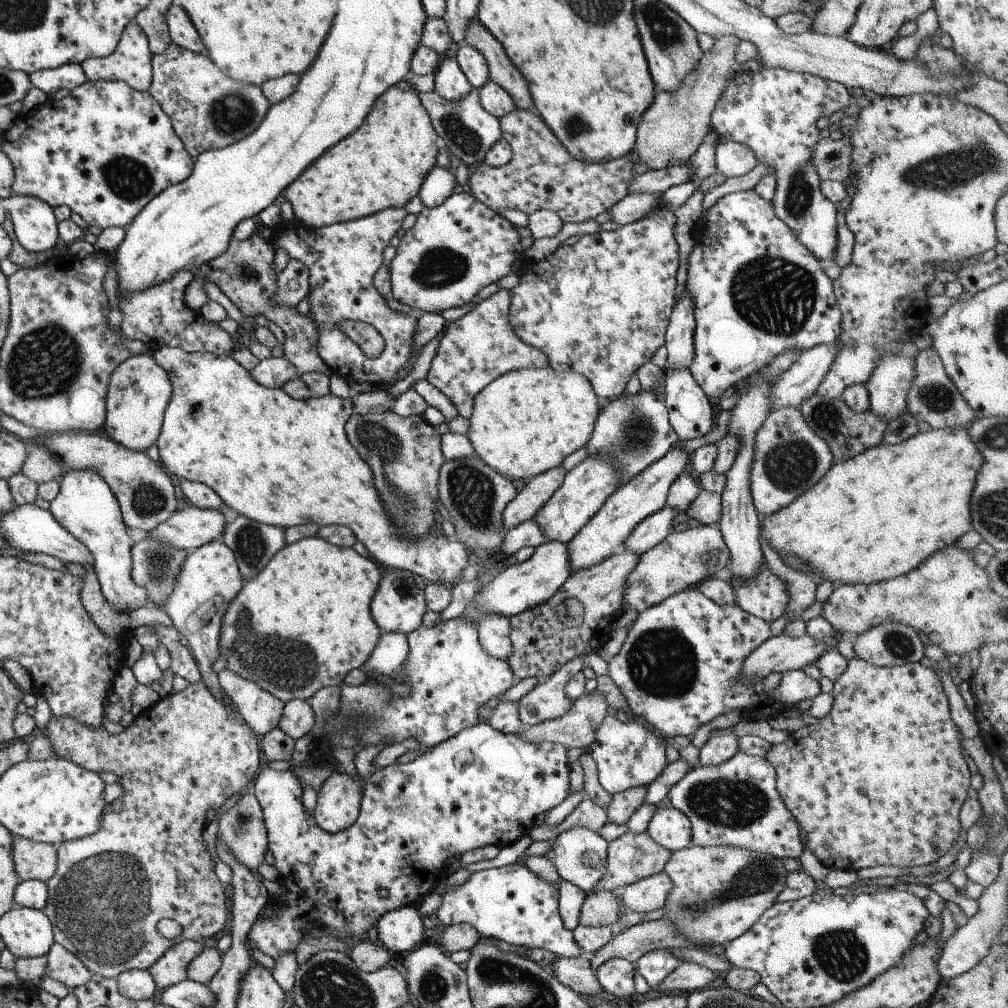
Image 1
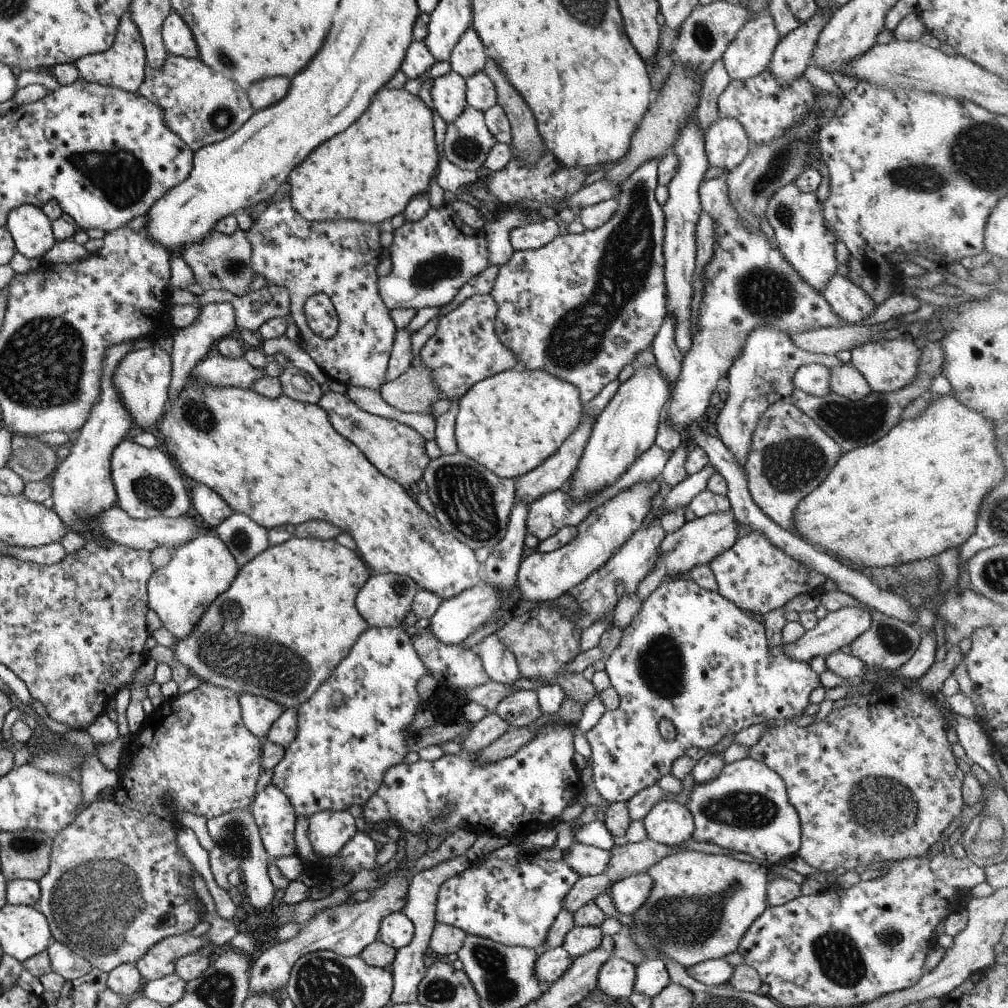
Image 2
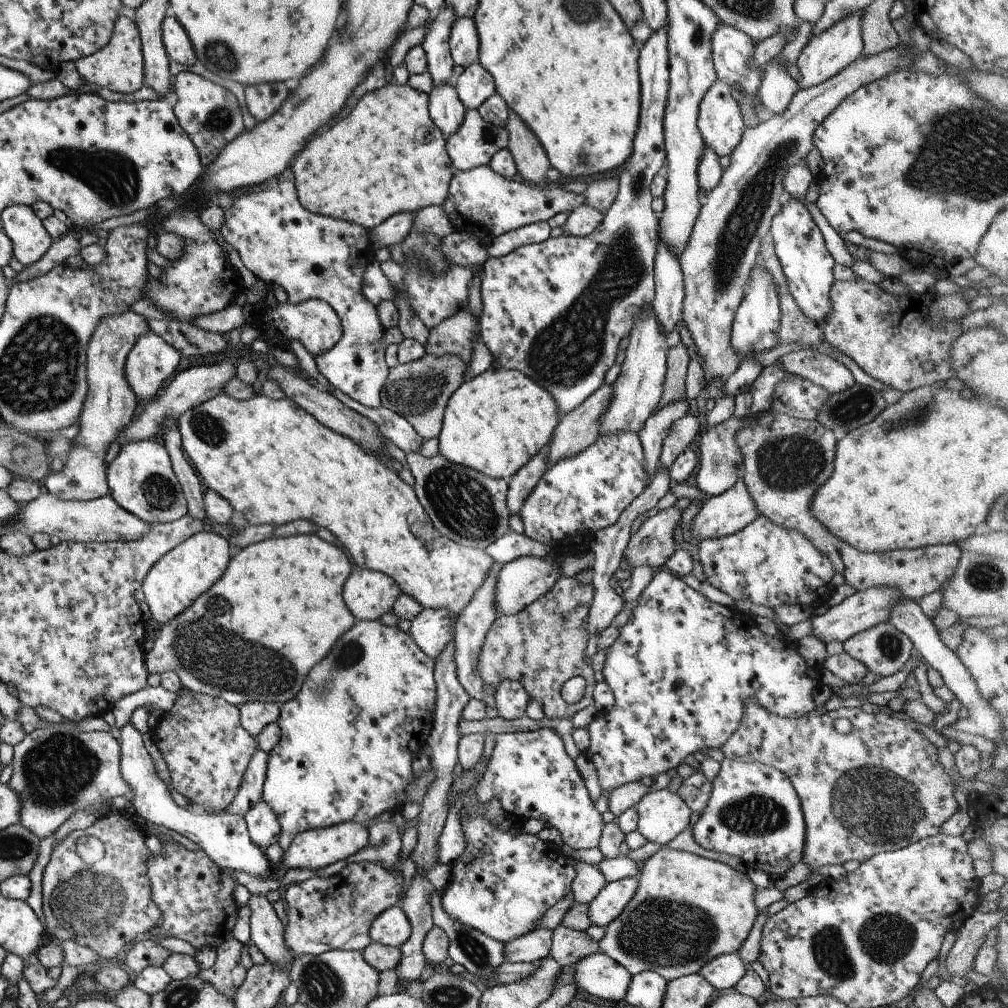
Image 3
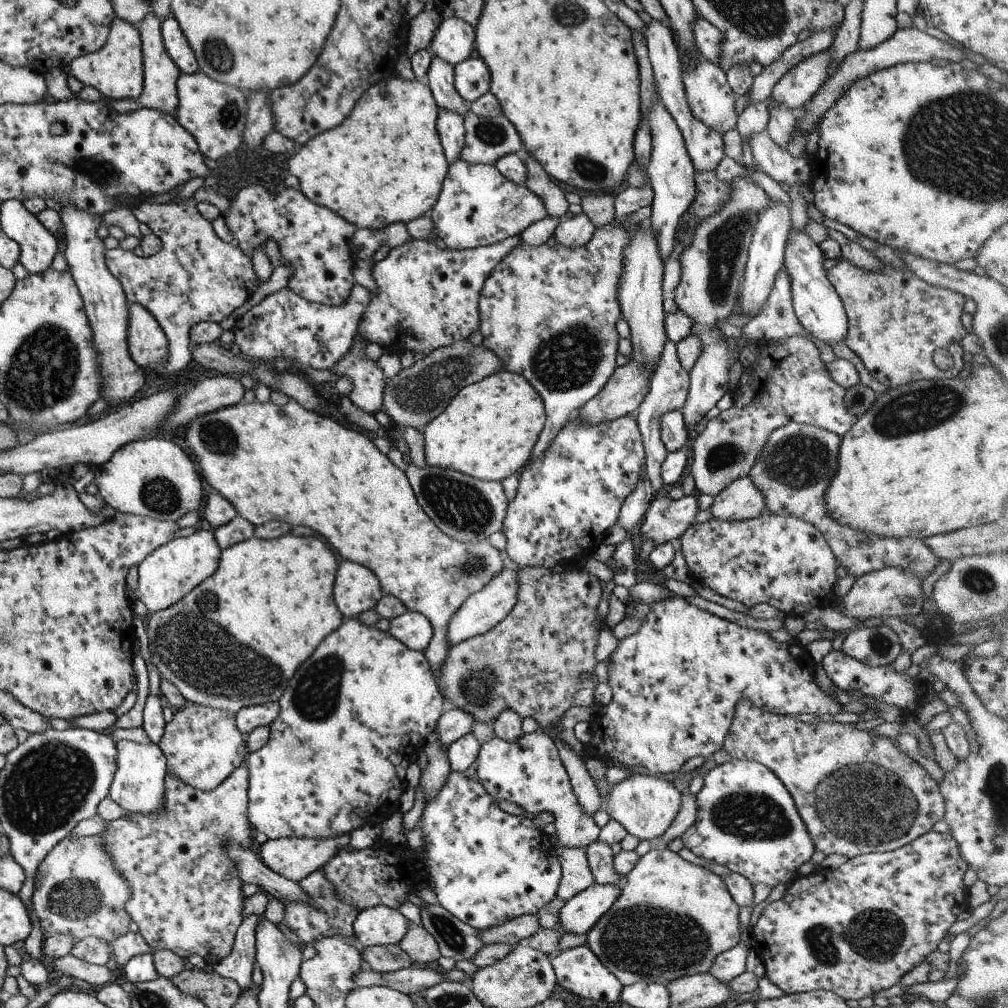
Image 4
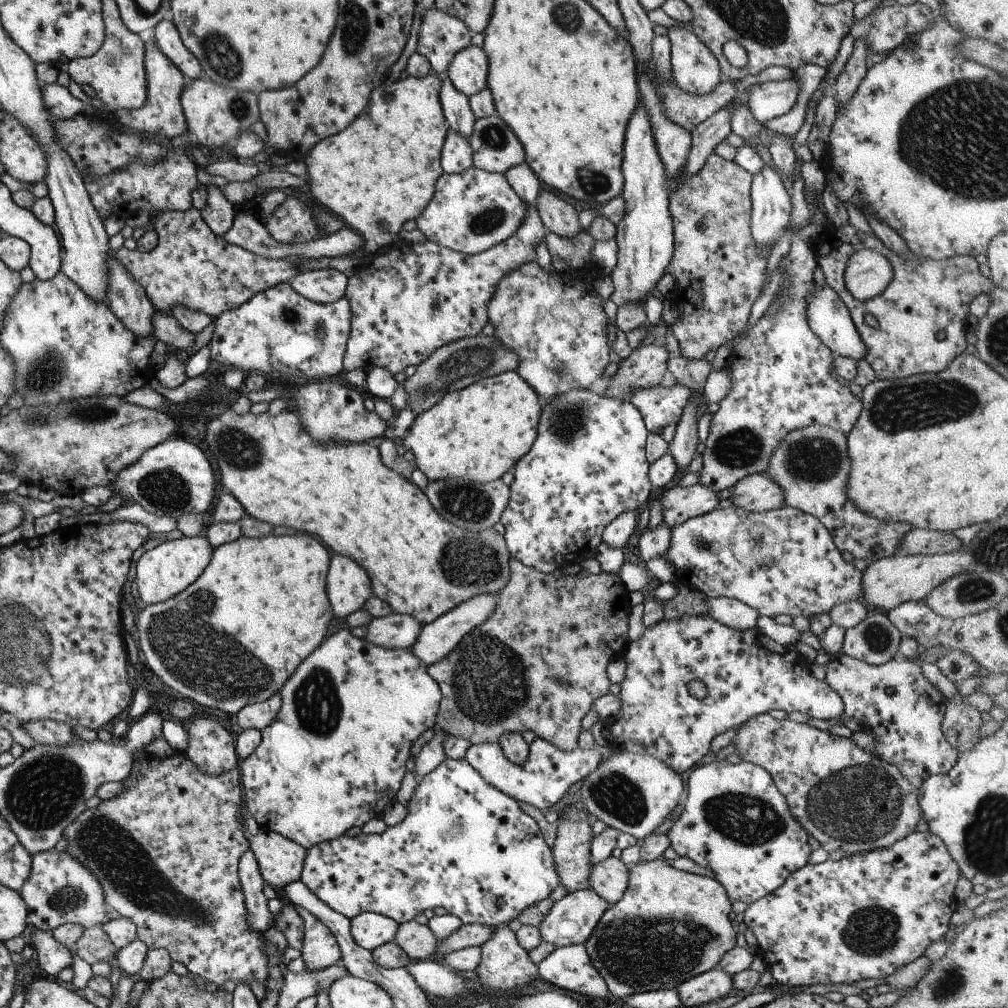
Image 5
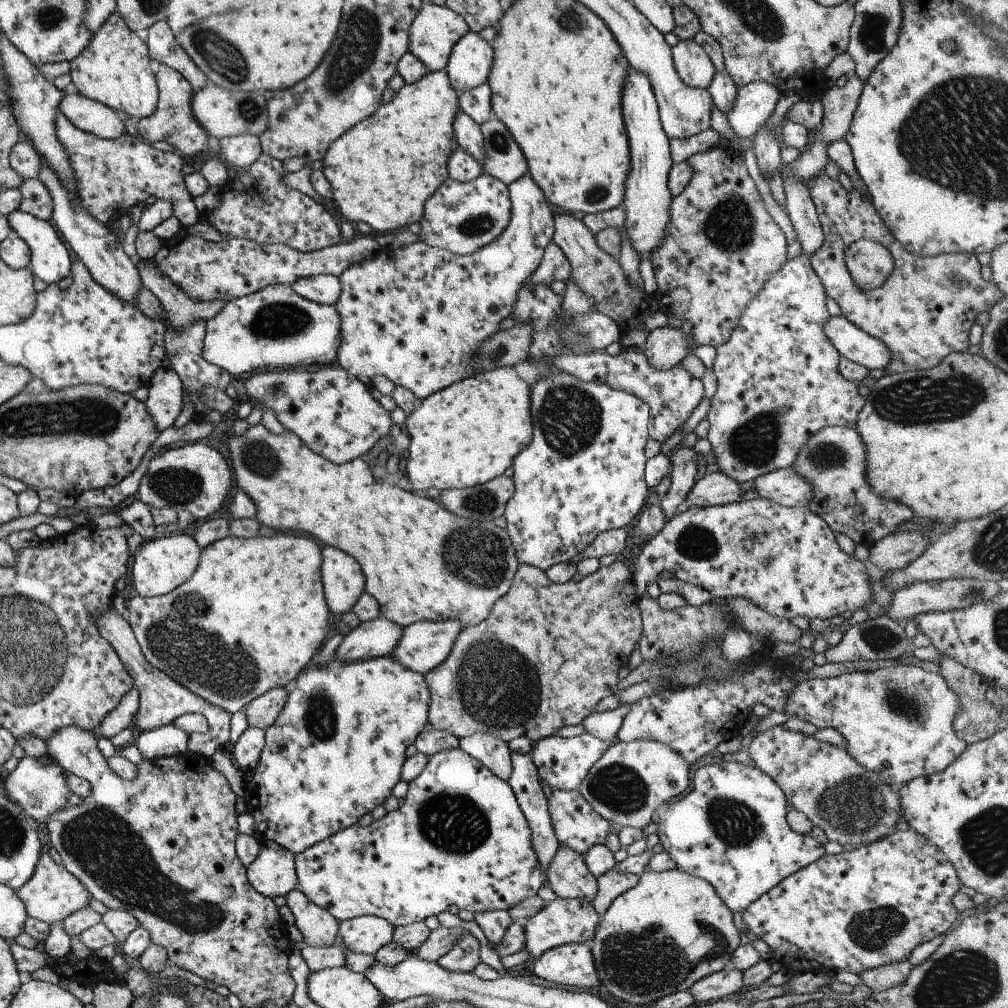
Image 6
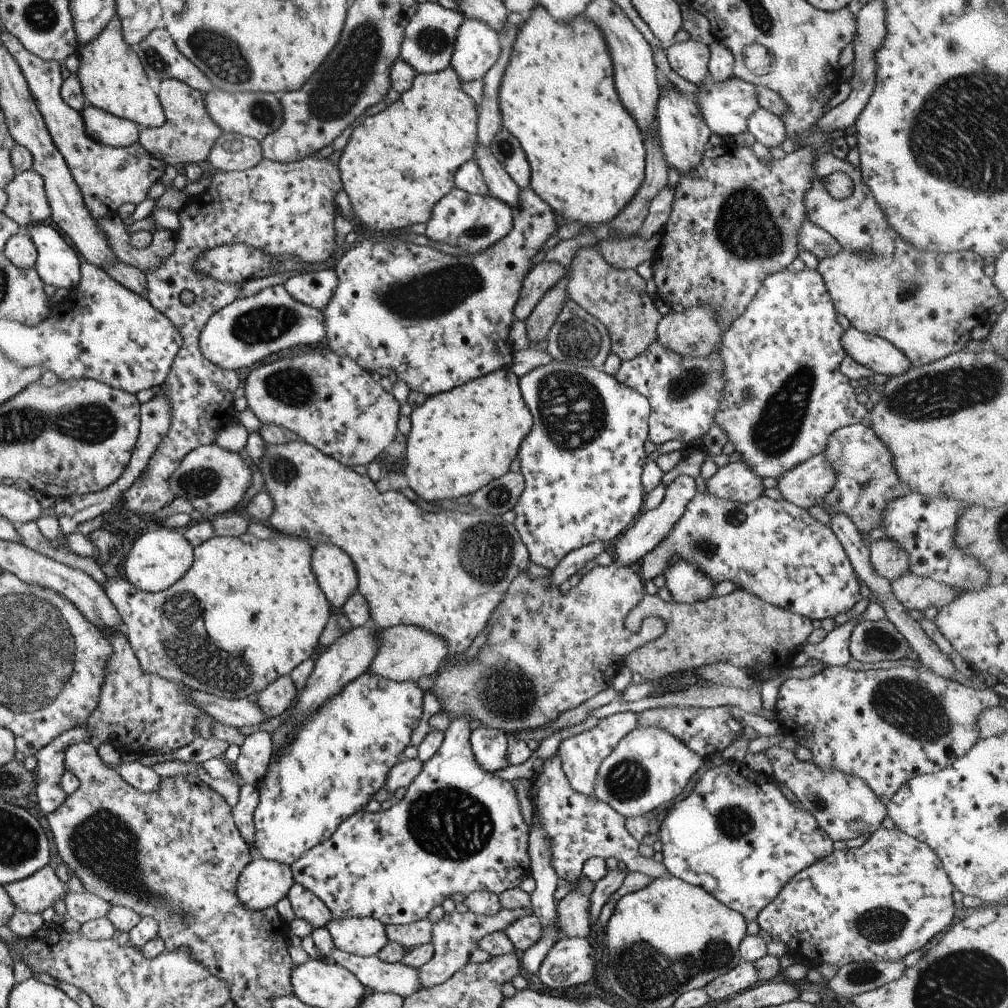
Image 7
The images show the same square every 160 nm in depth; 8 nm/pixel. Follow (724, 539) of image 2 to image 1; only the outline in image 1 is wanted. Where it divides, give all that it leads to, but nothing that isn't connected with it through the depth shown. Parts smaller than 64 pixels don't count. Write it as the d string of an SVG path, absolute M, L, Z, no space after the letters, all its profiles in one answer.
M691 523L683 532L671 530L661 542L638 556L622 588L623 609L631 608L639 614L672 594L697 587L703 579L709 579L717 570L727 567L729 560L727 547L716 524L696 528Z

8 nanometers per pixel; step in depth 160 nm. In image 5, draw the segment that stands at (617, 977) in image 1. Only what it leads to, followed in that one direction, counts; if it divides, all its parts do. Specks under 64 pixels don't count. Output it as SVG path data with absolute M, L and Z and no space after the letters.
M582 944L557 947L536 965L543 980L563 990L593 998L603 998L609 993Z

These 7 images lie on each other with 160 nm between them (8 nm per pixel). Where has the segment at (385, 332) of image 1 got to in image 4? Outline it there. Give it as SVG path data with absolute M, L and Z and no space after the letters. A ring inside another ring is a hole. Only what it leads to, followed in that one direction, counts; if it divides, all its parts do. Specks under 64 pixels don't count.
M250 185L237 189L229 198L228 207L220 209L220 216L224 220L227 230L237 240L237 247L251 260L251 255L258 247L263 246L267 238L274 240L280 254L281 265L292 269L292 273L286 282L286 288L292 290L297 296L305 300L331 305L341 306L354 285L351 270L355 265L355 256L350 249L350 240L354 235L355 228L343 218L337 216L328 208L319 206L303 196L296 188L286 187L276 194L269 194L261 185ZM355 334L348 351L330 371L339 377L349 378L353 386L347 395L349 400L363 412L372 415L382 410L382 390L386 378L376 361L363 353L365 345L364 338Z

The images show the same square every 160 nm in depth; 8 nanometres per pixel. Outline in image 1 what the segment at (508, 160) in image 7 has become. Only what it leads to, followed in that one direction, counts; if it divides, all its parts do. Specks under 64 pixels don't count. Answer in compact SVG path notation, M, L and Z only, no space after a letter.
M472 88L464 97L455 102L442 99L435 91L416 95L429 115L433 130L444 142L447 150L470 170L482 166L485 153L494 142L497 142L497 139L501 138L501 129L498 118L485 112L480 105L478 90Z

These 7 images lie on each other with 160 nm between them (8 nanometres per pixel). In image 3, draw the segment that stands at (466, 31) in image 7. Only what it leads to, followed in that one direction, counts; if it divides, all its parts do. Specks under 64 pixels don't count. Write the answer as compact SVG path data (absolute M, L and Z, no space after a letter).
M479 64L465 67L453 80L455 92L466 109L476 109L495 93L493 77Z

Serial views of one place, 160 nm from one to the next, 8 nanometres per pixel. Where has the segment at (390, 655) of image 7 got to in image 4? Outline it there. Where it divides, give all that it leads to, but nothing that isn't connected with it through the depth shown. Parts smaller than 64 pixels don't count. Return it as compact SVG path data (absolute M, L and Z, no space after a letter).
M503 567L491 580L477 592L470 594L465 602L455 611L447 626L446 639L450 646L456 645L469 637L480 635L492 626L495 626L516 602L518 591L517 571L513 568Z

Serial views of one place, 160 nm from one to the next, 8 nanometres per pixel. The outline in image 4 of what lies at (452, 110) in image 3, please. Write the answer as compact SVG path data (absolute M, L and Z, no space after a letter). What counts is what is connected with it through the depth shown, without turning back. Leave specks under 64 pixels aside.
M438 109L435 119L438 139L443 149L444 157L450 165L458 158L464 141L464 122L462 114L455 111Z

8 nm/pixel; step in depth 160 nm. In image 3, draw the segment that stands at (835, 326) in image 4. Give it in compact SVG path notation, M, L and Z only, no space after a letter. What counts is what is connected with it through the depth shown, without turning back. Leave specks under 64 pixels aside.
M814 179L810 182L802 200L790 196L771 219L770 233L774 253L784 274L791 298L807 318L812 318L815 324L821 325L830 309L828 292L834 281L831 275L834 262L825 249L821 230L813 223L811 214L803 204L803 202L815 202L818 190L818 182Z

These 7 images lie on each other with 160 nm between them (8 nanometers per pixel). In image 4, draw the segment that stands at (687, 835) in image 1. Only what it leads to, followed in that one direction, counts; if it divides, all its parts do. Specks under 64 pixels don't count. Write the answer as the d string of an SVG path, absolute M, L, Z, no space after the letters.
M641 770L634 773L635 776L611 785L601 809L639 840L659 838L678 813L681 802L680 792L661 776L647 774Z

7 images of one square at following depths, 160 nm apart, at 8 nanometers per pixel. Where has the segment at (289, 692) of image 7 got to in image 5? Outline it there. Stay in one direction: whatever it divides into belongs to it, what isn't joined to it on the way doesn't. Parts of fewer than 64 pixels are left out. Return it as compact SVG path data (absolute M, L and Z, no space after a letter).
M280 695L270 696L267 700L245 705L235 714L235 724L245 729L257 729L262 731L270 722L278 716L281 699Z

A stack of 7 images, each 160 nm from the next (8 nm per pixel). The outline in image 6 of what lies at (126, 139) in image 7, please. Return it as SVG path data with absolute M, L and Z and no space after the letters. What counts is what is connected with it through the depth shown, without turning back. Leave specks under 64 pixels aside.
M73 89L63 93L58 112L75 128L111 140L125 133L121 115L100 102L85 98Z

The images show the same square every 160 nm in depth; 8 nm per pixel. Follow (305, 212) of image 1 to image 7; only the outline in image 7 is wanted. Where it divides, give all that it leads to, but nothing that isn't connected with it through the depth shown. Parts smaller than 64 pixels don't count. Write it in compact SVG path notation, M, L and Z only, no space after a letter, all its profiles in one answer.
M451 67L444 68L436 73L417 73L409 90L402 92L399 99L392 102L391 105L387 105L383 111L365 117L363 122L353 128L341 151L336 167L338 168L342 189L349 199L353 216L357 222L361 222L365 224L365 226L373 228L373 230L388 233L391 232L391 230L407 228L407 226L411 226L411 224L418 222L423 222L423 224L425 224L429 220L433 205L454 186L454 172L465 161L473 159L472 152L476 144L477 110L473 107L474 103L472 99L461 91L460 85L461 82L459 77Z

